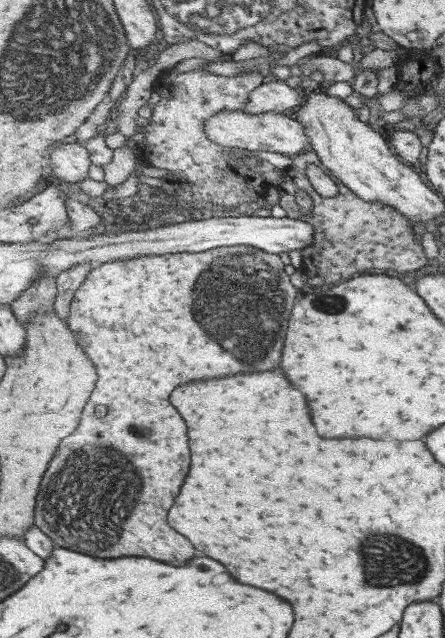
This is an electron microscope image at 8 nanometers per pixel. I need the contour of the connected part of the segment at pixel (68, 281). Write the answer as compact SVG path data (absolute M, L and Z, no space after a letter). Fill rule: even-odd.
M85 263L77 265L73 269L67 269L67 271L58 275L59 291L54 303L54 309L59 313L59 317L63 321L67 321L77 290L85 283L87 276L94 267L93 263Z

